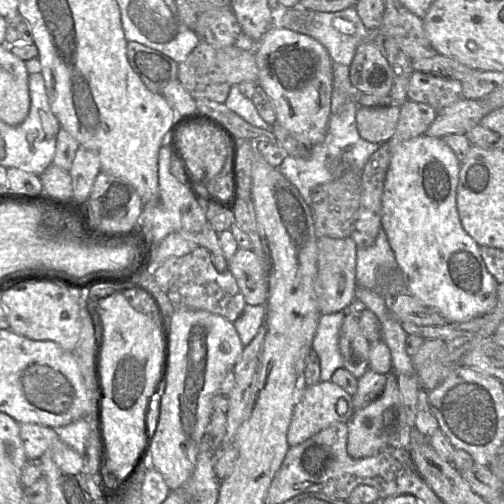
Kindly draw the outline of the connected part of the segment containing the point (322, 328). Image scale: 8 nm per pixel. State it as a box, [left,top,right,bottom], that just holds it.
[312,312,345,381]

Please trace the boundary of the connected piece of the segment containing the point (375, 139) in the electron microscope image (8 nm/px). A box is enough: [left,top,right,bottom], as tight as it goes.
[356,107,400,144]

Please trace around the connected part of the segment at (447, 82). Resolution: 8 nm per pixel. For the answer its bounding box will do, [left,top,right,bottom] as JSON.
[407,71,464,113]

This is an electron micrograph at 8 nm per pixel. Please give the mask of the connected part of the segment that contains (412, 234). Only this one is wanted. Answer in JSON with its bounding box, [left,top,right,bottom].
[382,134,499,323]

